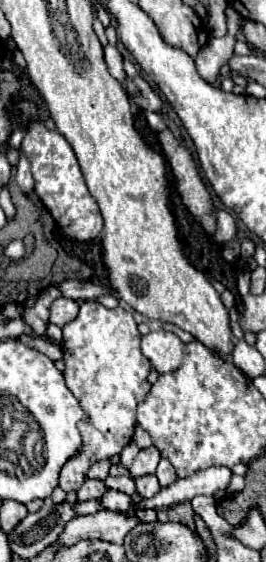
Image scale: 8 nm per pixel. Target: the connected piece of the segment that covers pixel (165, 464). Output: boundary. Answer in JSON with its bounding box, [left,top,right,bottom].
[156,458,176,486]

